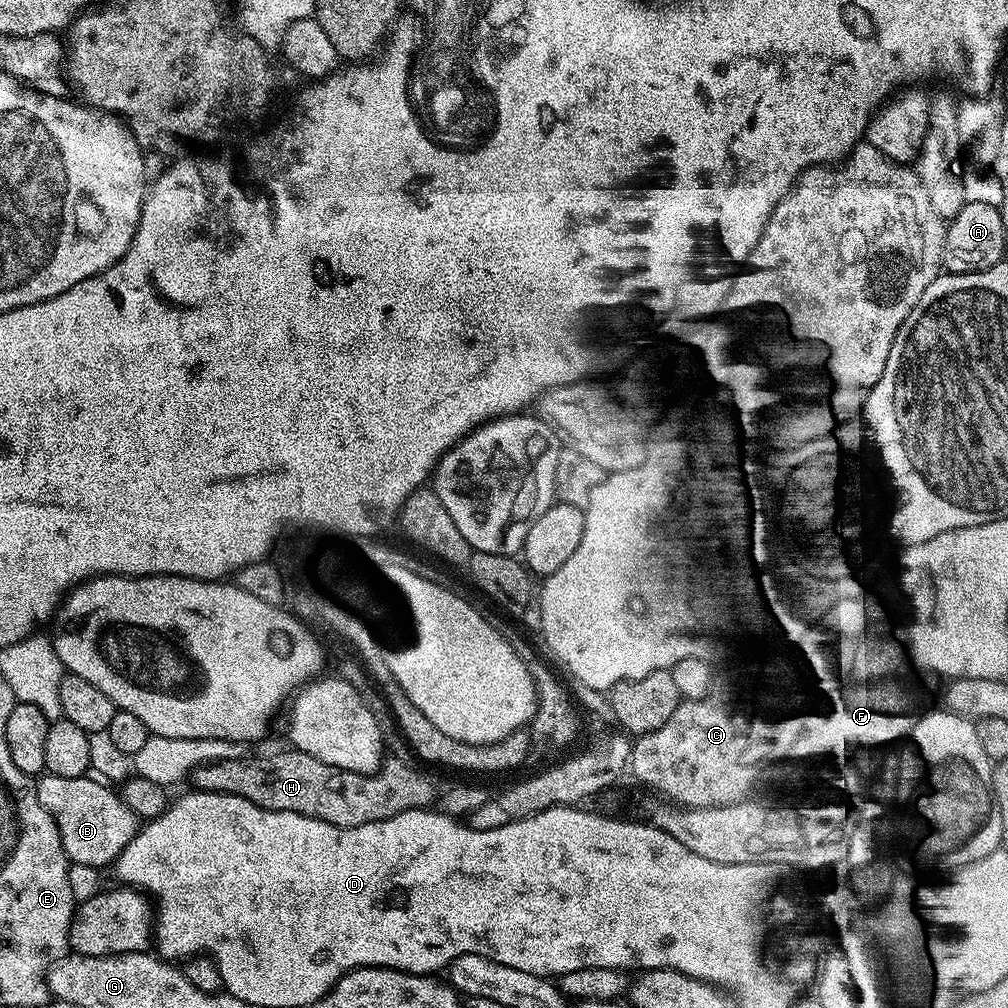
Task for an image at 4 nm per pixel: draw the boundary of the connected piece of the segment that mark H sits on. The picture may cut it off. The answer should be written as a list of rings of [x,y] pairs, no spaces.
[[[287,750],[272,756],[269,760],[219,760],[213,764],[204,764],[200,768],[192,769],[190,780],[201,792],[221,792],[238,798],[246,798],[254,802],[254,806],[262,806],[266,810],[278,810],[279,812],[293,812],[302,814],[306,818],[314,818],[322,822],[330,822],[334,826],[353,828],[363,824],[373,824],[386,818],[394,818],[411,808],[420,808],[431,805],[436,792],[432,784],[420,772],[415,772],[404,760],[385,759],[381,769],[374,776],[366,774],[354,774],[350,770],[342,770],[338,766],[324,764],[318,758],[314,758],[305,752]]]

